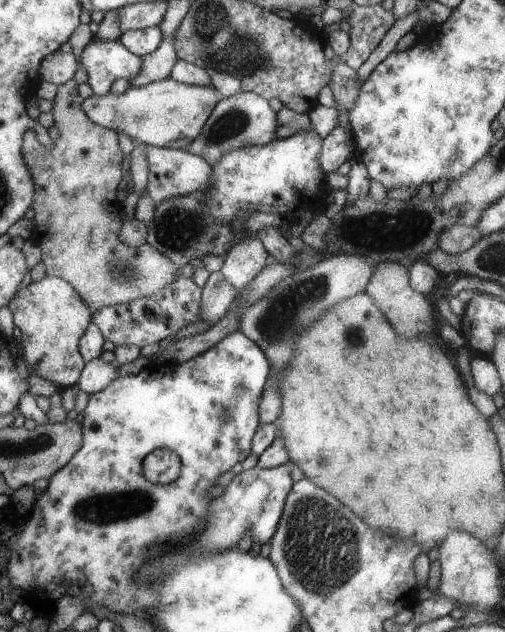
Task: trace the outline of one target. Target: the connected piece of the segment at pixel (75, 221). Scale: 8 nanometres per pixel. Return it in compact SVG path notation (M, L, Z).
M74 79L69 80L68 82L64 82L64 84L58 85L58 94L56 94L56 98L54 98L54 106L53 106L53 115L54 120L56 121L56 127L58 127L58 132L60 132L60 138L56 138L53 141L54 148L50 150L50 152L46 152L46 148L36 138L36 134L34 134L33 130L30 132L26 132L26 136L24 137L24 154L25 154L25 162L26 165L29 166L30 170L34 174L34 181L37 182L37 199L34 200L34 226L38 228L38 232L50 232L48 236L42 236L40 238L40 242L38 245L41 247L42 254L42 262L45 266L45 274L51 277L62 278L62 280L67 280L80 294L82 300L89 305L91 312L100 311L101 308L105 306L112 306L117 304L124 304L132 302L133 300L139 298L146 298L146 296L152 296L154 292L160 292L162 288L166 288L168 284L174 284L174 280L178 280L180 278L180 268L172 262L172 260L168 260L162 252L158 252L156 248L152 248L150 244L147 242L142 246L134 247L129 246L128 244L124 244L120 237L121 228L124 226L124 222L122 221L121 214L121 203L118 201L116 197L116 192L118 190L118 184L120 180L122 180L122 158L123 152L119 147L118 133L115 130L110 130L108 128L104 128L102 126L98 126L94 124L87 116L86 113L82 110L81 102L83 101L78 93L78 84Z

